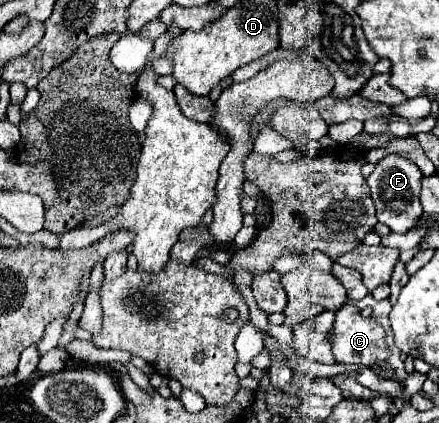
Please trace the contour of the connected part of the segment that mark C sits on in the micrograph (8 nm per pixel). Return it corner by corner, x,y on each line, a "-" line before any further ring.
345,304
335,312
335,322
333,322
333,330
329,332
329,342
331,342
331,350
333,356
339,364
347,364
347,366
375,366
381,364
387,356
389,356
389,348
385,344
385,332
383,328
371,320
371,318
361,318
361,312
357,306

